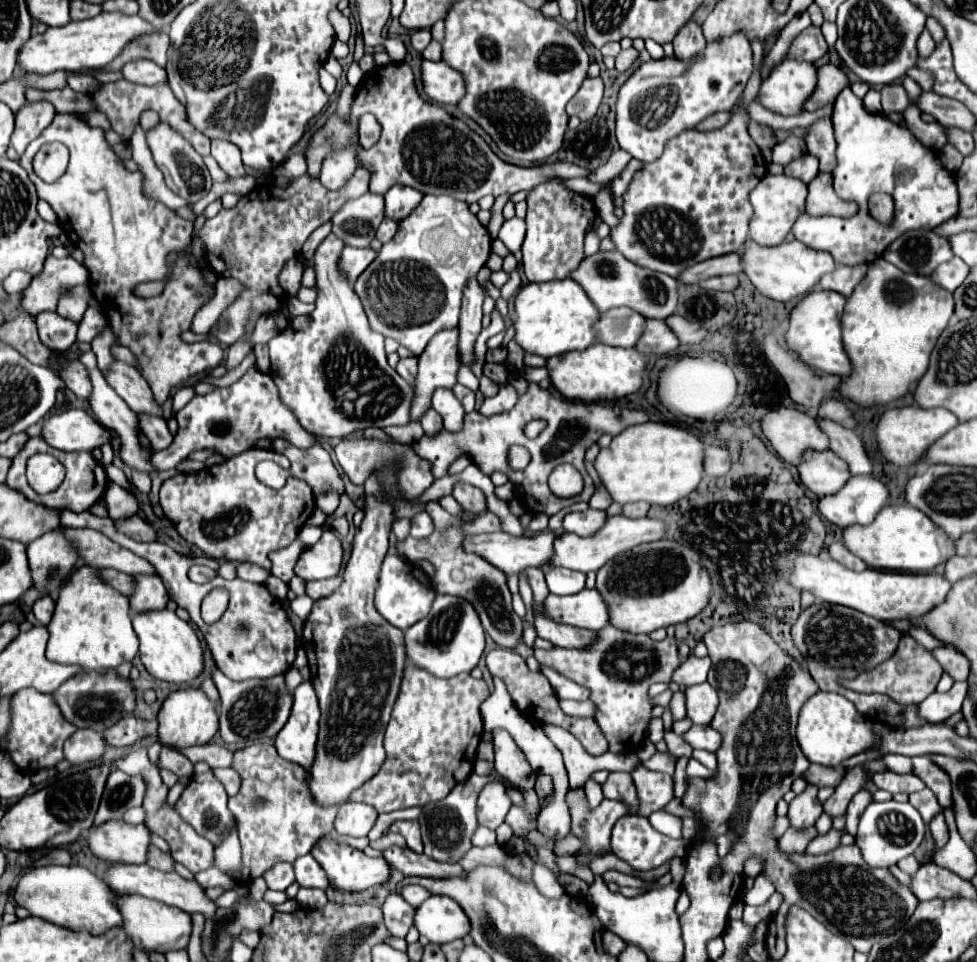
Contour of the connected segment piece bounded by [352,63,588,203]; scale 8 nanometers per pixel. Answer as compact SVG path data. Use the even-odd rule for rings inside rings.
M392 63L366 73L352 103L352 117L358 119L364 113L372 113L382 127L380 141L374 147L368 151L358 149L358 161L372 171L370 191L378 195L384 195L392 185L400 183L418 189L424 195L448 195L474 203L484 195L514 195L552 179L588 175L588 169L562 161L540 167L504 163L464 121L448 115L442 107L420 99L412 69L406 63Z

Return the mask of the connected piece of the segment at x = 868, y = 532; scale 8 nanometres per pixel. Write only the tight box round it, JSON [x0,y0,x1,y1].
[844,505,956,573]

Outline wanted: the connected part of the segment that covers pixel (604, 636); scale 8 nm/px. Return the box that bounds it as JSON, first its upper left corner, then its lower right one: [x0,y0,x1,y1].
[534,625,680,753]

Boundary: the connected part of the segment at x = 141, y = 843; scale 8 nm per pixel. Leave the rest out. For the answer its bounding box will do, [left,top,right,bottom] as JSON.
[90,819,152,863]

